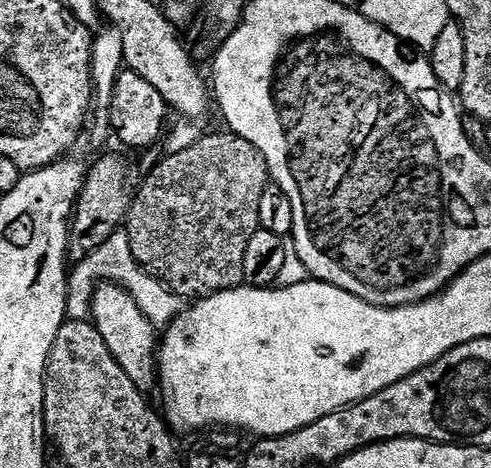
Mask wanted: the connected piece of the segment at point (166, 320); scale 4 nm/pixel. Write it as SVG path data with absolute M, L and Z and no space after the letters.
M122 231L114 234L98 252L77 262L69 274L69 279L70 294L66 300L66 312L76 321L84 321L91 316L94 293L100 283L118 285L126 289L128 295L136 299L140 311L144 311L144 315L156 327L166 327L177 321L184 309L183 298L173 293L160 279L142 269L141 263L132 255L129 236Z

